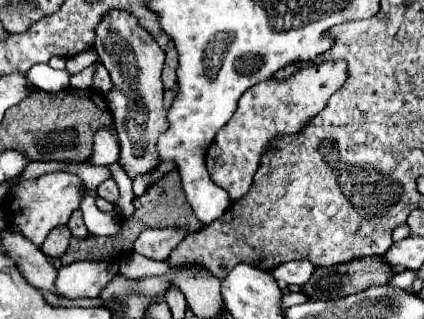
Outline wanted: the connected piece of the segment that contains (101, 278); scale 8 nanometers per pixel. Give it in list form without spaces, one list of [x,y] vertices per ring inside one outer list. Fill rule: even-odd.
[[[77,261],[59,269],[57,289],[67,299],[99,297],[101,289],[118,273],[118,261]]]

